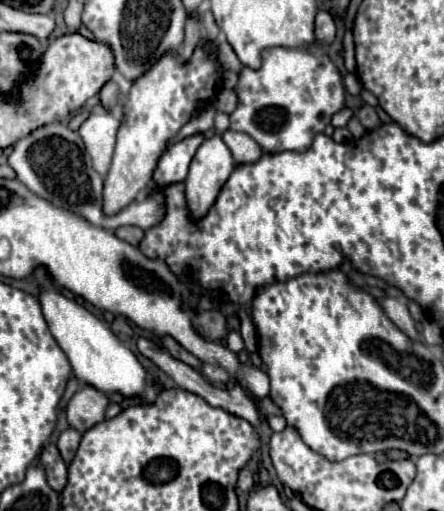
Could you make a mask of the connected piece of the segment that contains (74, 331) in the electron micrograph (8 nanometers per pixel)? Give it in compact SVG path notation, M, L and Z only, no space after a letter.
M37 271L35 279L37 279L37 283L45 285L45 289L39 297L41 307L43 307L43 315L45 315L45 321L49 325L55 341L59 343L63 353L67 355L77 381L81 385L97 387L97 391L105 391L105 395L119 393L125 399L139 399L139 401L147 399L147 391L145 391L147 373L145 373L143 365L133 355L133 351L129 351L113 335L109 325L99 317L95 317L83 305L57 293L55 287L49 283L49 279L43 275L43 271Z

